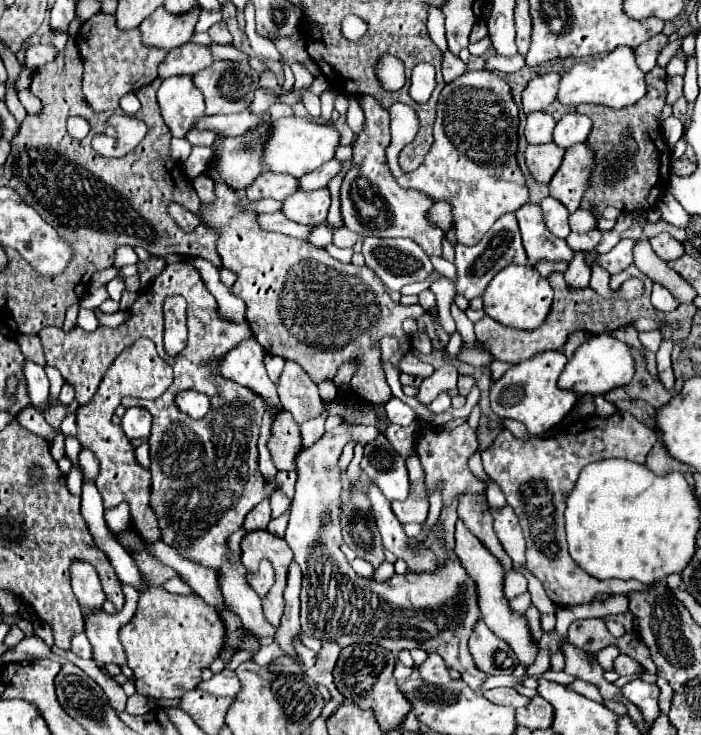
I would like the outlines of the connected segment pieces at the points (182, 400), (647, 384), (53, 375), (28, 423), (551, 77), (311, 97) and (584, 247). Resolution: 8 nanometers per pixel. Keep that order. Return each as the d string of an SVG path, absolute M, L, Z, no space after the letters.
M184 390L176 396L176 406L178 410L182 410L184 414L192 416L192 418L202 418L206 412L208 412L208 398L200 392L194 392L194 390Z
M632 348L632 352L634 352L634 358L636 358L634 380L626 388L614 388L614 392L604 394L604 398L612 404L618 402L618 400L644 400L654 410L660 410L662 406L666 406L672 400L672 394L658 380L654 380L648 374L642 356L634 348Z
M44 366L44 372L46 372L48 380L50 380L50 398L52 398L52 402L54 402L54 404L62 404L62 402L58 400L60 388L62 388L62 384L64 384L62 374L60 374L58 370L54 370L52 366Z
M34 406L24 408L24 410L18 414L16 420L20 422L20 426L24 426L26 430L30 430L30 432L36 434L36 436L42 436L42 438L48 442L51 442L53 438L59 434L59 431L52 428L52 426L42 418L42 412L40 412L38 408L34 408Z
M548 72L544 76L536 76L528 82L526 90L522 92L522 108L524 112L534 112L534 110L546 110L558 96L558 84L560 84L562 74L558 72Z
M306 94L302 102L312 118L320 118L320 98L316 94Z
M598 229L581 235L571 232L566 238L566 242L574 251L589 251L596 248L601 237L602 233Z

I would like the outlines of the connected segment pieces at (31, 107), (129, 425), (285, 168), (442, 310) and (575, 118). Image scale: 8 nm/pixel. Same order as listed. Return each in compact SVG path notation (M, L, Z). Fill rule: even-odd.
M26 88L26 90L22 90L20 94L18 94L18 98L20 98L20 102L24 104L24 108L28 110L28 114L40 114L42 112L42 102L40 102L40 98L36 98L34 94L32 94L32 90L30 88Z
M132 407L126 410L120 426L130 440L148 436L152 428L152 416L144 408Z
M280 118L272 122L272 134L266 140L264 148L264 160L268 170L272 172L288 172L292 176L304 176L308 172L314 172L324 162L334 158L334 152L340 144L340 134L332 124L322 124L312 118Z
M440 278L438 282L434 282L434 284L430 286L430 290L432 290L434 296L436 296L436 306L438 306L438 314L440 314L440 318L442 318L442 328L446 328L448 334L454 332L454 330L456 330L456 324L454 324L454 318L452 318L452 314L450 314L452 300L454 300L454 296L456 296L454 284L452 284L448 278Z
M568 112L558 120L554 128L554 142L562 148L570 148L578 142L586 142L590 130L592 130L592 122L588 116L578 112Z

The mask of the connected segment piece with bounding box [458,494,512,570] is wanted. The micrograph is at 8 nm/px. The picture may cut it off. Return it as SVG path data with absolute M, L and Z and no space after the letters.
M462 494L458 496L458 516L468 524L468 528L490 548L494 556L502 562L506 570L512 568L510 556L504 552L496 532L494 532L494 518L490 514L488 502L484 494Z

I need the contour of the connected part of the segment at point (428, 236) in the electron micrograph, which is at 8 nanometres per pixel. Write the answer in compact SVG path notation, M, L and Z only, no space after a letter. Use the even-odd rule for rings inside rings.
M368 94L359 97L365 116L362 131L353 143L352 166L342 182L342 220L344 226L360 236L380 238L410 238L424 248L428 256L442 256L442 242L446 232L428 218L434 200L412 188L402 188L386 164L386 148L391 140L388 110Z

